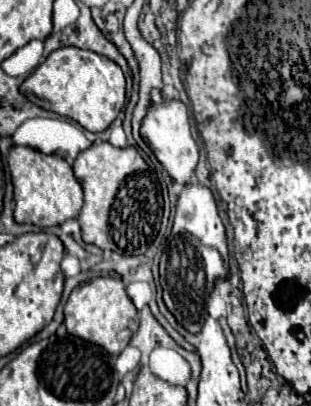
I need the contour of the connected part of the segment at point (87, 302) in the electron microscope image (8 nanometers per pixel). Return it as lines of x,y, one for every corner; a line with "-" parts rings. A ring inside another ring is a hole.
96,277
88,283
78,285
66,305
64,305
64,325
70,335
76,335
84,341
90,341
94,345
104,347
110,355
118,355
124,345
130,341
130,337
138,331
138,311
130,297
126,295
126,287
122,279
116,277
-
130,329
130,335
126,341
122,341
120,331

